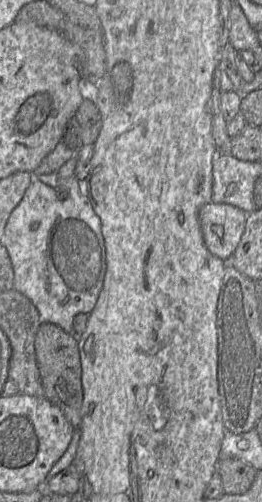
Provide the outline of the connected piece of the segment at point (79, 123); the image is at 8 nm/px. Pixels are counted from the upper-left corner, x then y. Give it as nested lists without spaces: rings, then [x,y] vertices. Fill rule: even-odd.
[[[83,99],[70,120],[62,141],[75,152],[82,147],[93,145],[102,126],[101,114],[97,105]]]

